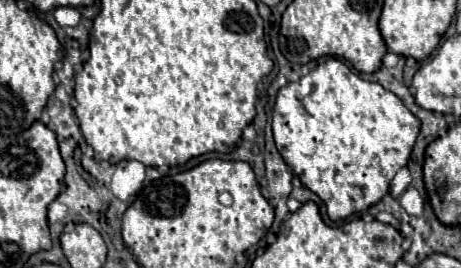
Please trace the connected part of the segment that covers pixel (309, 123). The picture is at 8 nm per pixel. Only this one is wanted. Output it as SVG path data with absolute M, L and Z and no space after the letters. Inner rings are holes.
M327 57L311 73L295 83L279 89L273 107L275 145L285 163L293 169L299 181L311 189L327 207L331 221L345 221L351 213L359 213L379 203L387 193L389 181L407 165L413 143L419 133L419 119L401 103L401 99L381 87L357 77L341 59Z

